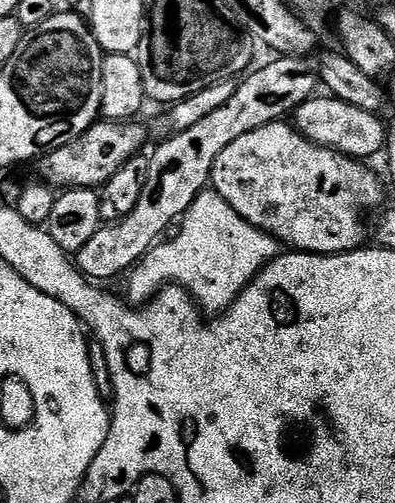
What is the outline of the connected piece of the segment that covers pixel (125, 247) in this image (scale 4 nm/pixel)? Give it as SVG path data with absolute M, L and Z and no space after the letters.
M277 57L274 63L258 71L250 70L234 86L231 101L227 101L223 109L215 109L215 113L203 117L203 121L191 125L191 129L183 129L183 133L170 135L161 141L165 143L159 144L157 152L149 159L147 185L143 185L139 205L135 205L135 209L122 219L106 222L99 233L95 233L95 237L75 253L77 268L85 278L90 281L113 279L136 267L166 234L164 231L184 217L195 197L210 186L215 161L231 141L239 141L243 133L251 133L263 125L292 116L303 101L314 98L316 87L319 87L319 75L315 67L313 71L309 61L305 57Z

